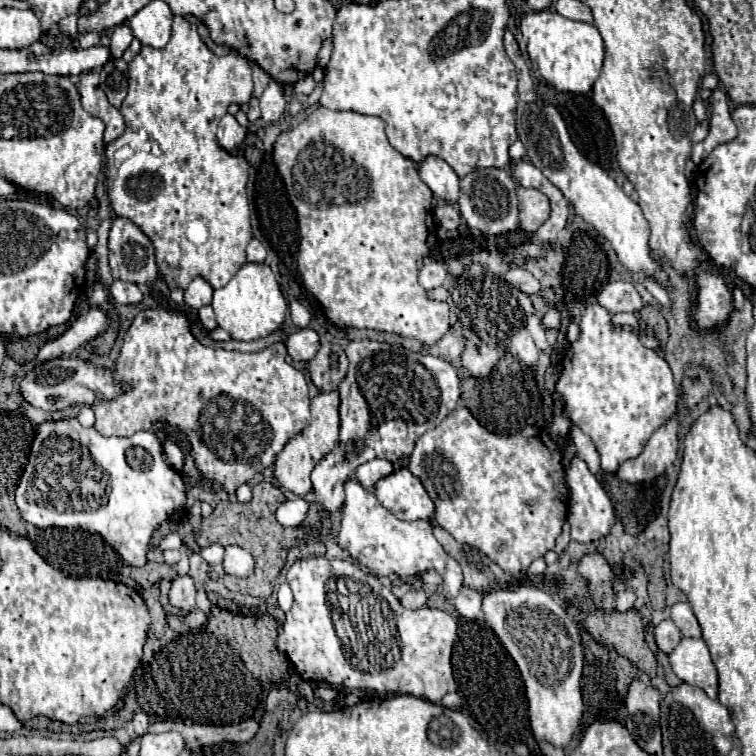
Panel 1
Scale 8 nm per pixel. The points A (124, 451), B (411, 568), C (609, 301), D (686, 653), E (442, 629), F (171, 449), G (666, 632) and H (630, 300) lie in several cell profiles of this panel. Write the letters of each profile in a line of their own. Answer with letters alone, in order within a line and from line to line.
A
B
C H
D
E
F
G

